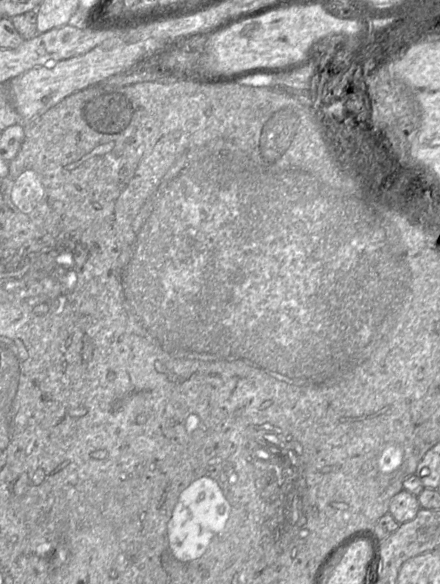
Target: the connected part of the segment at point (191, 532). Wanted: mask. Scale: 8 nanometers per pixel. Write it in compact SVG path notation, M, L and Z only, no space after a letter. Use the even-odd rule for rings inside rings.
M208 477L193 481L180 495L168 527L170 548L178 560L194 560L206 550L211 540L224 527L230 505L218 483Z

